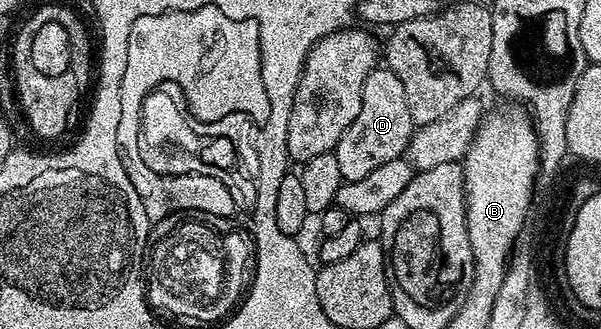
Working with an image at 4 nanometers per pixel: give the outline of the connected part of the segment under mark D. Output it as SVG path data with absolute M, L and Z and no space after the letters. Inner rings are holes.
M388 66L373 68L371 74L367 74L367 82L363 82L363 102L359 106L359 115L355 117L355 122L351 122L351 126L347 126L335 149L342 181L358 180L371 174L371 170L378 166L402 159L414 131L403 82L399 82L397 75Z

